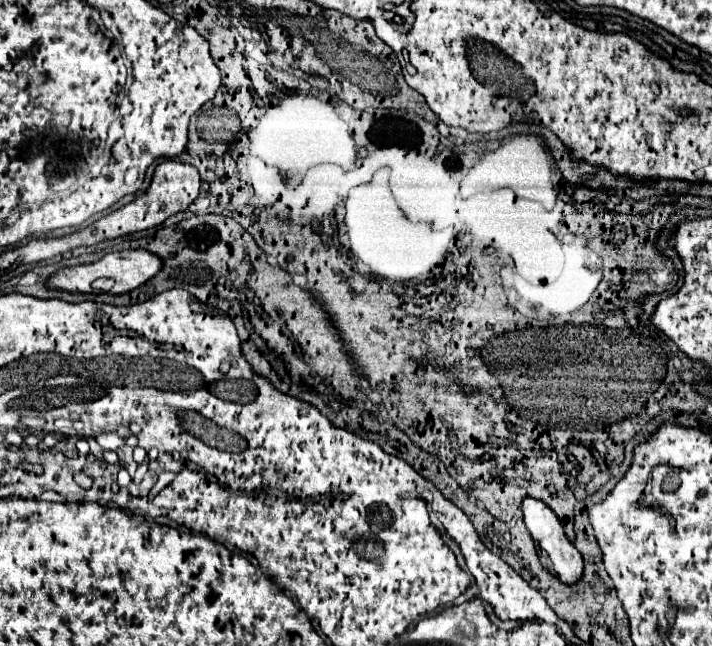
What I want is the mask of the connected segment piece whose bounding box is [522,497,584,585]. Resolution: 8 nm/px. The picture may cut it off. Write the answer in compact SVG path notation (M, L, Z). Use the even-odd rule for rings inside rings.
M526 497L522 501L522 513L524 513L524 523L526 523L530 535L532 535L534 543L536 543L536 551L540 555L540 561L548 569L548 573L558 577L560 583L564 583L564 585L578 583L582 579L582 575L584 575L582 555L578 553L578 549L572 543L568 543L568 539L564 535L564 529L562 529L562 523L554 515L554 511L548 505L544 505L542 501Z

